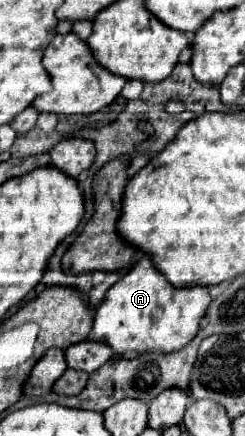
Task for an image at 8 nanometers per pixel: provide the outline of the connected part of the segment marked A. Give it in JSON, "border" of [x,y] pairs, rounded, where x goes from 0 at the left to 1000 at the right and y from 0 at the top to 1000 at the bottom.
{"border":[[[584,585],[437,672],[388,713],[371,764],[347,782],[429,787],[478,819],[543,810],[698,810],[747,800],[812,759],[812,741],[861,695],[853,663],[771,658],[714,663],[641,626],[608,585]]]}

